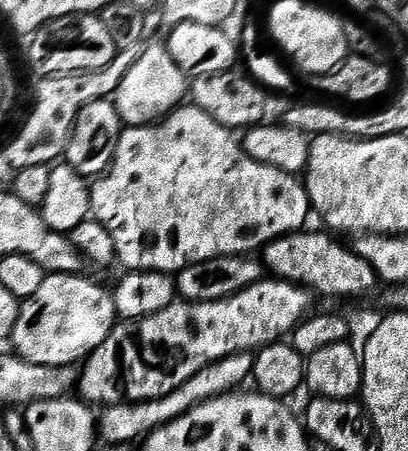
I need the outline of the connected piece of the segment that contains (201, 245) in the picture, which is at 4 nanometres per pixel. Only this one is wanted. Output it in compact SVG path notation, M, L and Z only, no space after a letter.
M185 103L173 113L168 114L162 121L157 121L155 125L134 125L125 128L121 132L116 148L116 157L112 160L112 165L103 177L97 177L91 182L92 190L92 212L91 216L106 231L110 231L110 239L114 239L116 248L116 261L124 264L128 271L138 273L166 273L175 275L181 269L190 267L194 263L202 263L206 259L215 257L239 257L241 255L252 255L263 250L264 246L271 241L277 241L289 233L294 233L305 228L310 217L310 202L308 190L305 182L299 176L291 173L278 171L278 167L270 167L266 163L258 163L244 150L243 144L238 140L237 134L233 130L227 129L222 123L215 121L209 113L202 111L194 103Z

